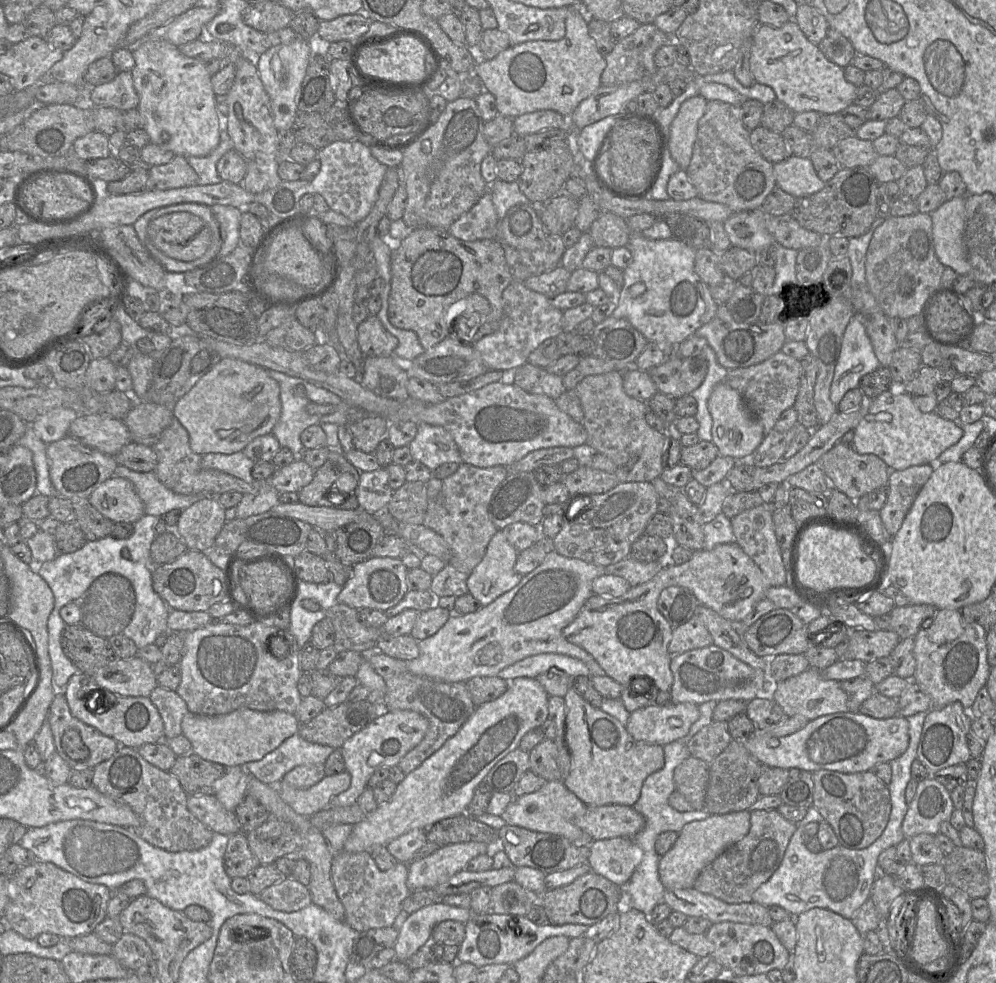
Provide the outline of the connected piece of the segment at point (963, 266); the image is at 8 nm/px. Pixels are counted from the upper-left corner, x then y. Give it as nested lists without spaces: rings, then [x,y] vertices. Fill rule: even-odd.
[[[965,197],[946,200],[929,214],[937,258],[958,275],[968,275],[970,263],[964,246]]]

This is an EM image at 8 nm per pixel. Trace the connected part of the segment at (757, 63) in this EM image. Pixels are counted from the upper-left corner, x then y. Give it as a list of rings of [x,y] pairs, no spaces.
[[[795,20],[780,28],[759,25],[752,37],[750,72],[756,83],[770,87],[776,99],[793,113],[815,111],[821,115],[840,114],[853,104],[857,87],[844,77],[844,69],[830,60],[810,42]]]

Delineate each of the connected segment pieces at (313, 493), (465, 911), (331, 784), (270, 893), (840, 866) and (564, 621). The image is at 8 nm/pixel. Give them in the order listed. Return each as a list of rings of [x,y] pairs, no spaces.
[[[330,450],[324,464],[315,471],[312,481],[298,492],[299,502],[308,506],[335,508],[335,500],[332,499],[335,497],[335,481],[347,474],[350,480],[347,481],[348,485],[351,485],[351,491],[355,493],[361,472],[346,459],[342,451]]]
[[[437,901],[408,915],[393,948],[395,959],[405,962],[426,944],[431,944],[433,928],[440,922],[455,920],[466,923],[473,915],[470,908],[451,906]]]
[[[347,771],[325,776],[315,785],[299,789],[281,781],[271,783],[281,798],[298,814],[310,817],[316,812],[328,807],[332,798],[347,790],[351,776]]]
[[[290,876],[265,888],[257,897],[273,909],[283,912],[298,911],[312,903],[308,886]]]
[[[921,712],[907,718],[909,723],[909,746],[904,754],[889,763],[892,769],[892,779],[888,788],[892,808],[889,822],[882,835],[864,849],[849,849],[838,845],[829,850],[812,853],[804,844],[804,826],[810,822],[821,823],[825,820],[813,806],[809,807],[805,818],[796,823],[797,830],[791,837],[780,866],[753,893],[753,902],[766,907],[779,906],[792,916],[798,916],[812,908],[825,908],[847,919],[854,917],[855,912],[870,897],[872,885],[878,875],[877,861],[879,855],[884,850],[891,846],[895,847],[905,839],[902,830],[903,820],[908,810],[905,790],[911,780],[911,765],[917,759],[917,748],[927,713]]]
[[[551,551],[541,564],[524,575],[514,588],[475,612],[452,614],[435,635],[418,641],[419,656],[406,661],[407,667],[413,674],[437,681],[466,682],[476,676],[497,676],[502,669],[529,656],[556,653],[584,662],[590,670],[590,676],[606,676],[605,671],[588,652],[570,643],[562,635],[562,630],[575,619],[586,601],[594,594],[594,579],[603,574],[603,566]]]

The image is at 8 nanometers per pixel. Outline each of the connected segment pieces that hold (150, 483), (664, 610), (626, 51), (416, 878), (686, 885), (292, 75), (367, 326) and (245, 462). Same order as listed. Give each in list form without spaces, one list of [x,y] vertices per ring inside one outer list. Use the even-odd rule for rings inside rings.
[[[117,465],[113,476],[128,479],[144,503],[145,514],[162,516],[170,510],[184,510],[204,495],[184,495],[168,489],[154,472],[136,472]]]
[[[680,586],[663,589],[657,600],[657,608],[672,628],[686,623],[698,608],[699,602],[691,591]]]
[[[653,23],[641,24],[632,34],[617,41],[613,50],[605,56],[606,67],[601,75],[601,85],[620,85],[654,74],[658,69],[654,62],[655,53],[670,41],[672,37]]]
[[[461,842],[440,846],[431,855],[408,864],[407,885],[411,892],[434,889],[465,870],[474,857],[487,854],[493,846],[483,842]]]
[[[750,811],[711,815],[704,820],[687,823],[678,833],[673,847],[659,859],[658,872],[666,890],[690,889],[701,871],[725,849],[741,840],[750,829]]]
[[[297,38],[290,44],[271,46],[258,58],[256,67],[260,80],[269,96],[274,126],[277,130],[292,129],[298,112],[297,93],[305,77],[311,55],[315,52],[315,43]]]
[[[369,315],[357,325],[358,345],[366,356],[392,356],[398,345],[398,339],[389,333],[377,316]]]
[[[243,451],[233,454],[207,453],[202,455],[201,467],[215,469],[251,483],[257,481],[251,471],[255,462],[248,458]]]

